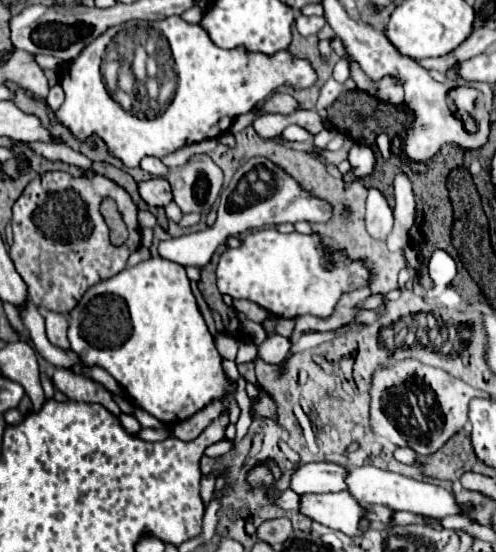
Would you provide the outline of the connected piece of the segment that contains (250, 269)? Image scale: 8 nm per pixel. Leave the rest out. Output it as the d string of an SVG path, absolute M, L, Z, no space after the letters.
M263 228L253 234L243 236L241 246L227 248L221 254L219 264L217 264L217 286L219 286L221 294L227 294L235 300L241 300L241 298L251 300L251 302L259 304L261 308L273 312L279 318L297 318L303 314L327 318L333 312L333 308L343 292L367 286L367 280L369 280L367 268L361 262L349 262L345 258L345 254L339 254L339 264L331 264L323 254L321 238L317 234L313 234L313 236L305 236L299 232L281 234L275 228Z

